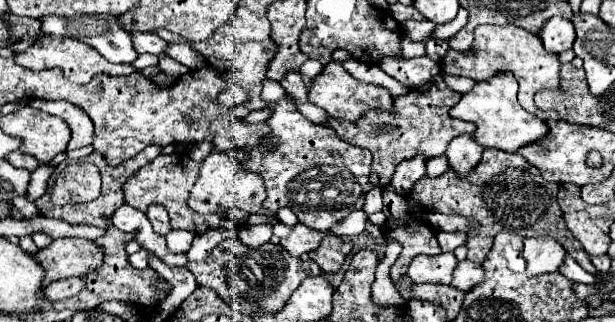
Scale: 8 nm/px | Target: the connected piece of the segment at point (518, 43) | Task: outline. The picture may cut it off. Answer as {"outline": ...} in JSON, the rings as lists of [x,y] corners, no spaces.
{"outline":[[[505,24],[505,26],[477,26],[475,28],[475,40],[471,44],[471,50],[469,52],[455,52],[453,56],[453,62],[451,62],[451,50],[447,52],[447,56],[441,60],[441,68],[445,74],[459,74],[459,76],[467,76],[471,80],[487,80],[491,78],[493,74],[501,72],[501,70],[509,70],[515,74],[517,82],[519,82],[519,104],[547,120],[547,118],[555,118],[559,120],[559,114],[557,112],[543,112],[543,110],[537,110],[535,102],[533,102],[533,96],[539,92],[539,90],[545,90],[545,88],[557,88],[559,86],[559,56],[555,54],[549,54],[543,46],[541,46],[541,38],[527,32],[527,30],[521,30],[519,26],[513,26],[513,24]]]}

